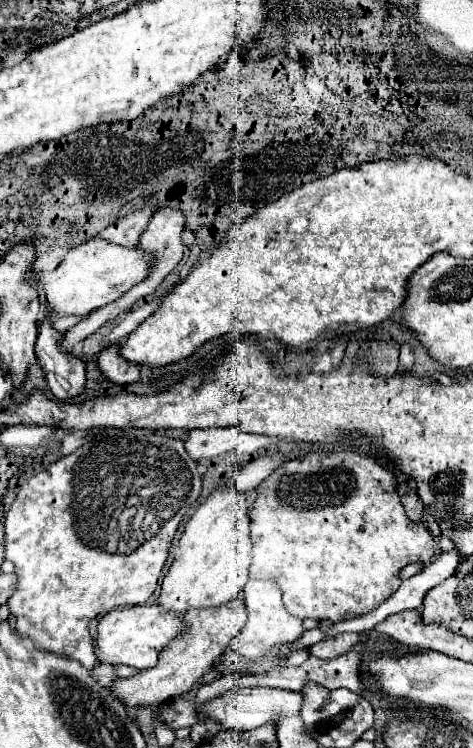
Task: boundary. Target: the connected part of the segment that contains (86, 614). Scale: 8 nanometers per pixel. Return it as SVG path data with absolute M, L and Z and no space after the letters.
M134 431L134 433L118 433L118 435L106 435L102 439L94 439L74 453L58 459L52 463L46 471L40 471L38 475L30 477L22 487L20 493L16 495L10 511L6 513L6 559L14 563L14 571L18 575L16 591L8 599L10 611L16 615L16 631L20 635L32 637L34 643L38 643L40 649L44 651L56 651L64 653L70 659L80 661L84 667L92 669L96 663L94 647L92 647L92 637L90 637L90 621L98 619L100 615L112 611L112 609L122 609L122 607L132 607L136 603L146 603L152 593L158 587L158 579L162 573L162 567L168 559L168 549L172 545L172 537L188 513L188 509L196 503L200 497L202 489L202 479L196 469L196 461L192 461L186 451L184 443L180 439L170 439L166 435L156 435L156 433L144 433L144 431Z

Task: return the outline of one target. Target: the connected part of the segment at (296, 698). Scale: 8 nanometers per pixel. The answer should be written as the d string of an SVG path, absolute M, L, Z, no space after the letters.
M254 687L254 689L232 689L218 699L202 705L198 713L210 719L220 721L222 725L238 731L250 731L264 723L274 723L282 717L294 717L302 709L302 693L286 691L286 689L268 689L268 687Z

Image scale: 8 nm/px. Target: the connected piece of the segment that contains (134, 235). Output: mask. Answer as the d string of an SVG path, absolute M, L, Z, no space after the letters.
M144 207L144 209L138 209L126 217L120 217L118 221L110 223L102 233L100 237L112 241L112 243L120 243L124 247L132 247L138 243L148 219L152 217L152 207Z

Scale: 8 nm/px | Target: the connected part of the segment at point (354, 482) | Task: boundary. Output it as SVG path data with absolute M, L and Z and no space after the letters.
M348 445L344 449L314 449L310 453L306 453L300 459L292 459L282 463L268 479L264 479L258 487L258 497L252 505L254 515L250 513L250 535L254 541L254 551L252 551L252 565L250 565L250 577L252 579L270 579L274 581L280 591L282 591L282 601L284 607L300 619L316 619L316 621L346 621L346 619L354 619L360 617L364 613L374 611L380 603L384 603L392 593L396 593L396 589L400 587L400 569L406 567L408 563L430 563L436 555L438 555L438 541L436 537L428 531L428 527L424 523L414 523L398 497L396 491L396 471L390 465L388 459L384 459L376 449L372 447L356 447L356 445Z

